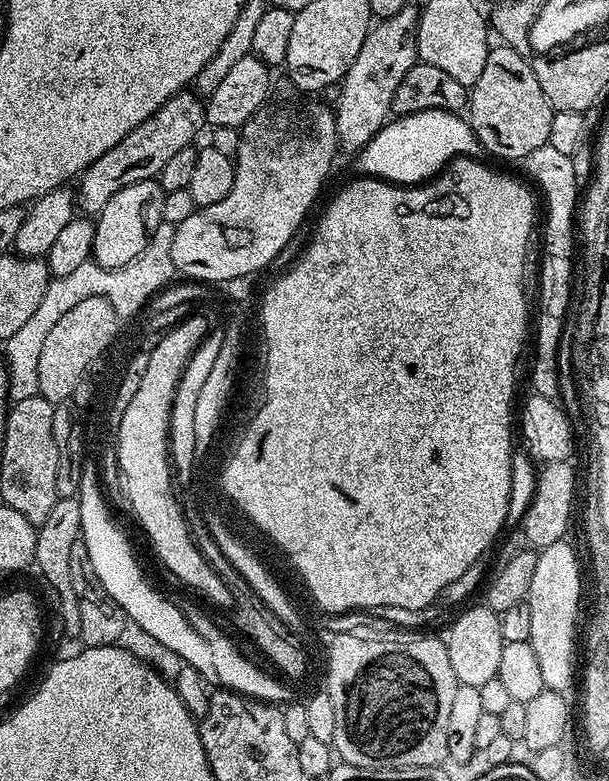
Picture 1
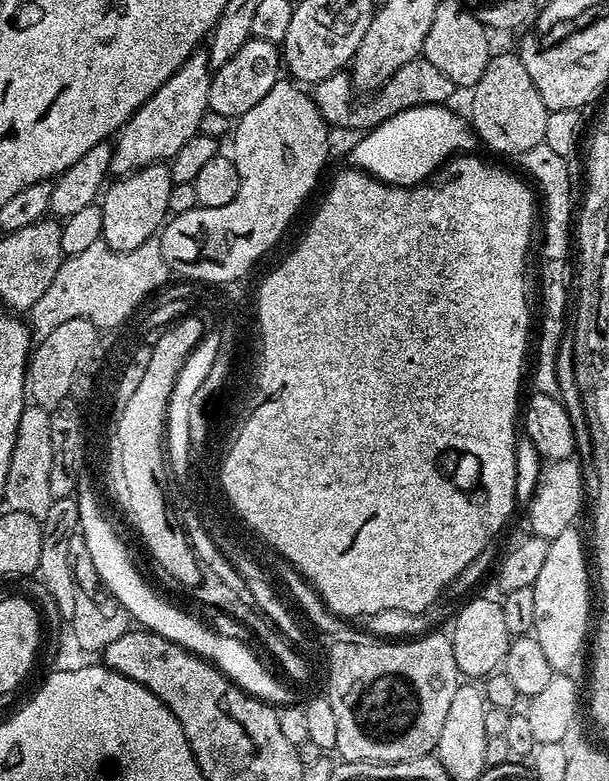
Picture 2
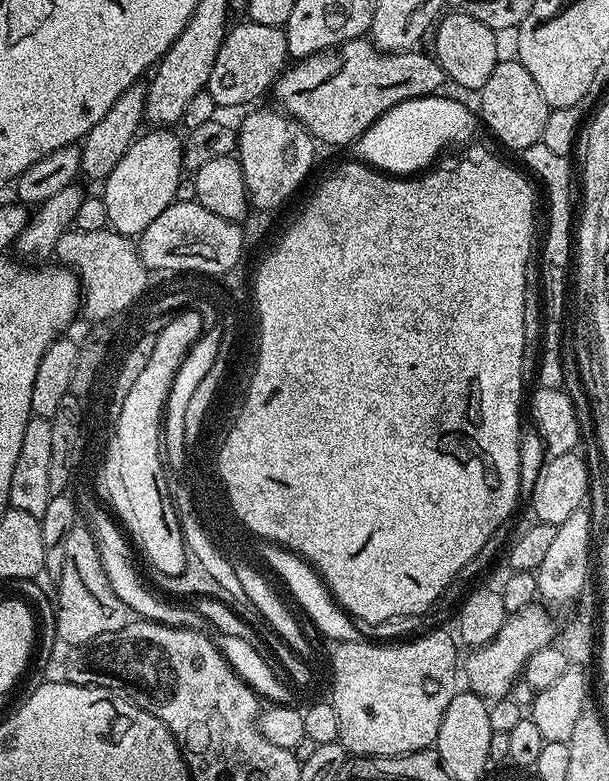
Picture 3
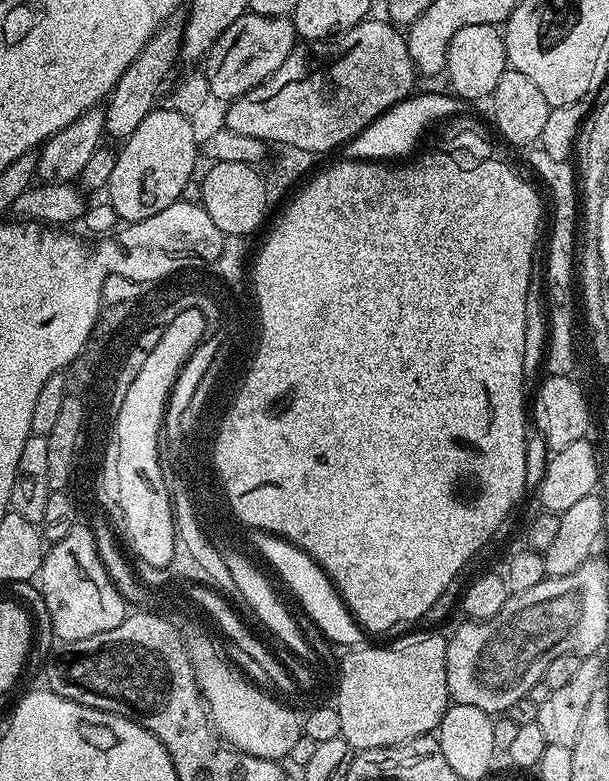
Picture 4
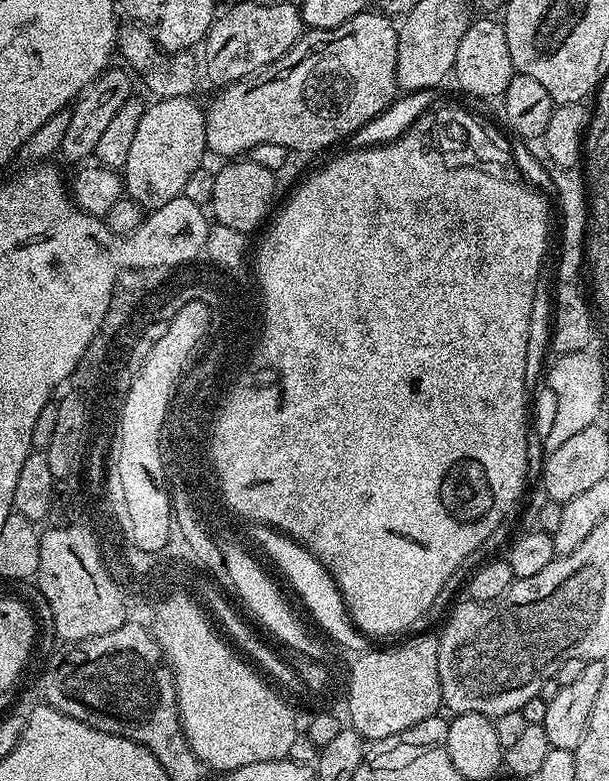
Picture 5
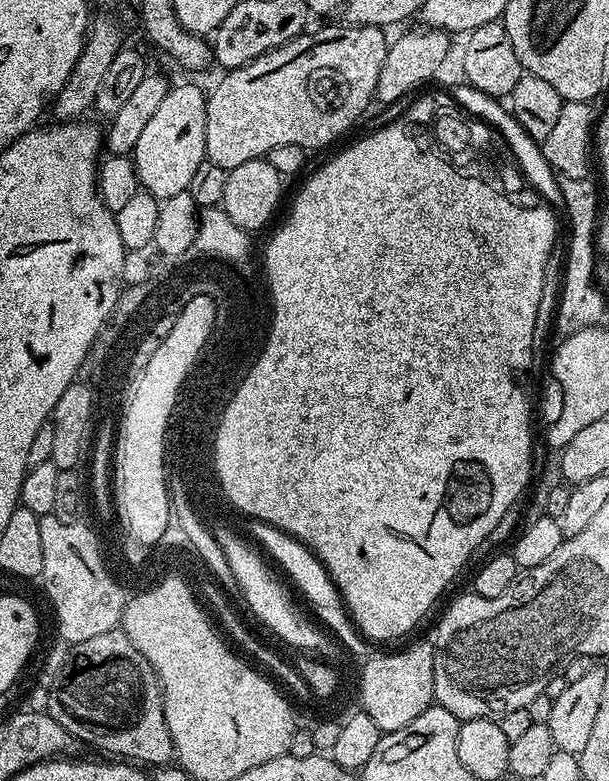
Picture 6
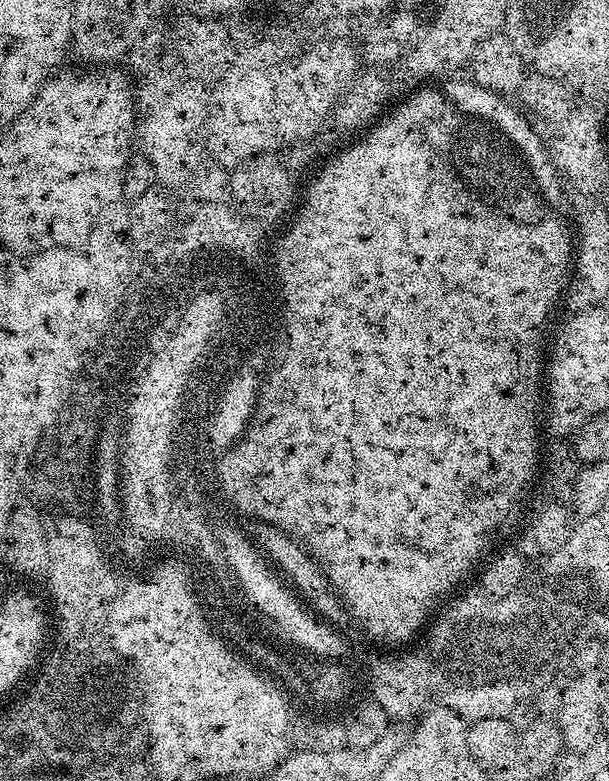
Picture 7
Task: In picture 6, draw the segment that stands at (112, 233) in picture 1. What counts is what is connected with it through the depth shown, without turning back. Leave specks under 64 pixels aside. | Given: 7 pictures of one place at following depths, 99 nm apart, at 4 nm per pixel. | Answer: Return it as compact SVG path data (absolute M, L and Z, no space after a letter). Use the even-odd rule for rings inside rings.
M196 84L169 87L165 100L142 130L138 146L131 154L143 191L163 202L176 194L187 192L190 177L206 158L206 110L208 98L205 89Z

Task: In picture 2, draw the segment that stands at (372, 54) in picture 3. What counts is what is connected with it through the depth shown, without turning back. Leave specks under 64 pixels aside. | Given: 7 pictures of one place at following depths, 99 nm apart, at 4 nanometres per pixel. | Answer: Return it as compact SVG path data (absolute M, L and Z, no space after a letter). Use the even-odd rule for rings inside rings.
M417 58L414 60L411 60L410 62L406 62L406 66L402 66L400 69L397 70L397 72L392 75L391 78L387 82L382 85L382 87L377 88L375 92L371 93L367 98L360 98L364 100L355 100L352 95L354 95L354 89L352 87L352 77L349 75L347 71L341 70L339 72L336 72L333 74L330 78L326 78L325 80L321 80L319 84L315 85L314 88L314 99L316 102L316 105L318 106L318 110L322 114L322 118L328 125L330 125L333 129L336 128L362 128L361 130L371 130L376 127L380 123L386 122L387 119L389 119L392 115L398 114L400 111L406 111L410 110L412 107L422 107L424 105L447 105L449 103L448 99L451 98L452 95L457 95L458 89L456 85L452 84L450 82L450 78L446 78L446 74L442 74L442 70L437 70L435 66L430 66L430 62L423 58Z

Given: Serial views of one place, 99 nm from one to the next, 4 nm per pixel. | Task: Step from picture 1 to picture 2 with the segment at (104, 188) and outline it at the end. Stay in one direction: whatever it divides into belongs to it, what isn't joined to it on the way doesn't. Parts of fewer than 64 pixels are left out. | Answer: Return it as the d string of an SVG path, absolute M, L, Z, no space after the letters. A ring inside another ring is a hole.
M197 50L186 58L186 62L182 62L182 66L178 66L178 70L174 70L174 74L170 74L170 78L166 78L166 82L162 82L162 86L158 86L154 94L150 94L150 98L146 98L146 102L142 102L142 106L121 126L114 137L109 168L109 173L113 177L123 178L147 164L171 161L172 156L178 154L178 150L182 150L186 142L190 142L190 138L198 135L202 114L210 111L208 99L213 71L208 64L207 51Z

